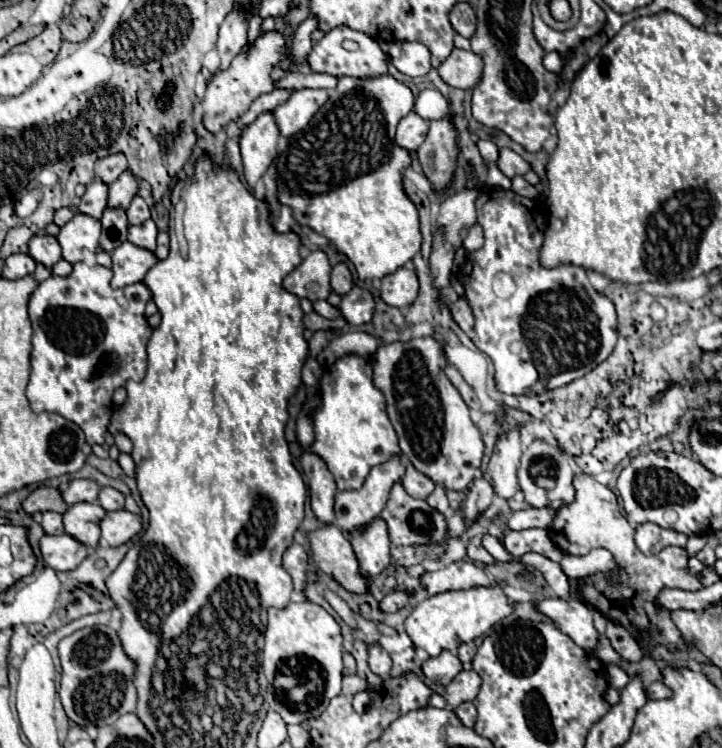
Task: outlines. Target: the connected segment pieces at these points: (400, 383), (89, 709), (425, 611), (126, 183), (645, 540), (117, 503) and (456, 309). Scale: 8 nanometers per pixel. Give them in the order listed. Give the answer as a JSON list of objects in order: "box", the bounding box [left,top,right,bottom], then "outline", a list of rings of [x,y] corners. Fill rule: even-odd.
[{"box":[374,336,484,490],"outline":[[[438,336],[412,338],[408,342],[392,342],[380,346],[374,354],[374,386],[380,388],[388,402],[388,416],[398,434],[398,446],[402,454],[414,464],[416,470],[424,472],[434,484],[444,484],[448,490],[466,490],[474,480],[474,470],[480,466],[484,454],[484,442],[478,426],[470,420],[470,410],[464,404],[458,390],[444,374],[444,344]]]},{"box":[58,626,136,726],"outline":[[[90,626],[76,630],[58,644],[58,654],[62,662],[62,684],[58,694],[72,722],[80,726],[106,726],[114,724],[122,714],[136,712],[136,664],[124,652],[114,628]]]},{"box":[404,584,514,656],"outline":[[[502,584],[492,586],[476,586],[470,590],[456,590],[456,592],[442,592],[430,596],[422,604],[418,604],[412,614],[406,618],[404,628],[416,648],[424,648],[430,656],[438,656],[442,650],[450,650],[456,654],[462,642],[472,642],[474,638],[482,636],[490,630],[496,622],[504,616],[514,612],[514,604],[508,602],[508,596],[502,590]]]},{"box":[108,170,138,210],"outline":[[[124,170],[116,182],[110,184],[110,196],[108,206],[110,208],[122,208],[126,210],[132,198],[138,194],[138,180],[130,170]]]},{"box":[636,522,686,554],"outline":[[[644,522],[636,528],[636,544],[644,554],[652,554],[652,552],[660,552],[666,546],[686,546],[686,534],[676,532],[676,530],[668,530],[662,528],[654,522]]]},{"box":[98,486,124,510],"outline":[[[106,486],[106,488],[100,490],[98,502],[104,510],[120,510],[120,508],[124,508],[124,494],[118,492],[116,488]]]},{"box":[450,298,474,332],"outline":[[[460,298],[456,304],[452,304],[450,312],[452,312],[454,320],[458,322],[458,326],[464,332],[472,330],[472,326],[474,326],[474,314],[472,314],[472,306],[470,306],[470,302],[466,298]]]}]

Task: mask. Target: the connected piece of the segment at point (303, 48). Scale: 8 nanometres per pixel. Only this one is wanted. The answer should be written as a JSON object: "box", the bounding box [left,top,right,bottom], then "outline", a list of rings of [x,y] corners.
{"box":[292,16,318,60],"outline":[[[308,16],[304,22],[300,22],[300,26],[296,28],[294,34],[294,42],[292,42],[292,56],[296,60],[304,58],[310,50],[312,50],[312,40],[310,34],[318,28],[318,18],[316,16]]]}

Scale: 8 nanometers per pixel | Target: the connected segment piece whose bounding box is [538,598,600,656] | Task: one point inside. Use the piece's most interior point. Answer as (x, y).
(574, 617)

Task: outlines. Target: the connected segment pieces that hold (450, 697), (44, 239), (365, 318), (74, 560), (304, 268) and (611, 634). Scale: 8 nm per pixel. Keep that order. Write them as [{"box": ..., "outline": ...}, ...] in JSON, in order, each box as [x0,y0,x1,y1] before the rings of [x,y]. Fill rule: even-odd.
[{"box":[446,670,480,708],"outline":[[[462,670],[448,686],[446,686],[446,702],[456,708],[462,702],[472,702],[476,692],[480,690],[480,676],[474,670]]]},{"box":[28,234,62,268],"outline":[[[44,234],[44,236],[34,236],[34,238],[30,240],[28,254],[30,254],[36,262],[44,264],[46,268],[52,268],[52,266],[62,258],[62,248],[60,248],[60,244],[58,244],[58,240],[56,240],[54,236]]]},{"box":[340,286,374,326],"outline":[[[354,286],[348,294],[342,296],[340,310],[350,324],[354,326],[368,324],[374,316],[374,296],[366,288]]]},{"box":[40,534,90,572],"outline":[[[46,534],[40,540],[40,550],[42,550],[44,562],[50,568],[56,568],[58,572],[74,570],[90,554],[90,548],[86,544],[78,542],[68,534],[60,534],[60,536]]]},{"box":[284,250,332,302],"outline":[[[322,250],[310,252],[298,268],[294,268],[286,278],[284,278],[284,288],[298,298],[308,298],[312,302],[320,298],[328,298],[332,288],[330,288],[330,262],[328,256]],[[310,284],[318,284],[320,290],[312,292],[308,290]]]},{"box":[606,620,644,662],"outline":[[[608,620],[608,626],[606,626],[606,638],[610,640],[612,648],[620,654],[622,660],[638,662],[638,660],[644,658],[644,652],[642,652],[642,648],[640,648],[640,644],[636,642],[636,638],[634,638],[632,632],[628,632],[620,622]]]}]

